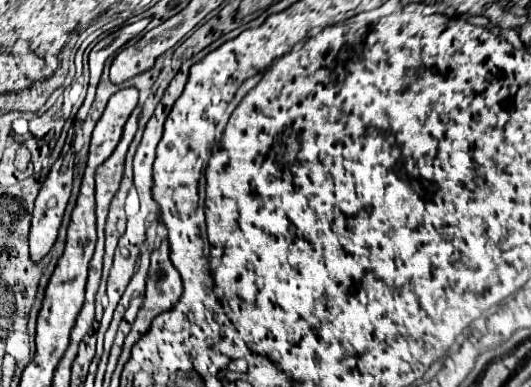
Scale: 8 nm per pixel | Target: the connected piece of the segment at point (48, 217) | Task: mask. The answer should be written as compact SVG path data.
M65 145L61 157L55 161L51 167L45 183L41 185L41 191L35 199L35 209L33 209L33 219L31 219L31 233L29 233L29 247L31 247L31 259L37 263L41 261L53 247L57 239L57 231L61 227L63 211L67 207L69 195L71 195L71 181L73 181L73 149L71 145Z

